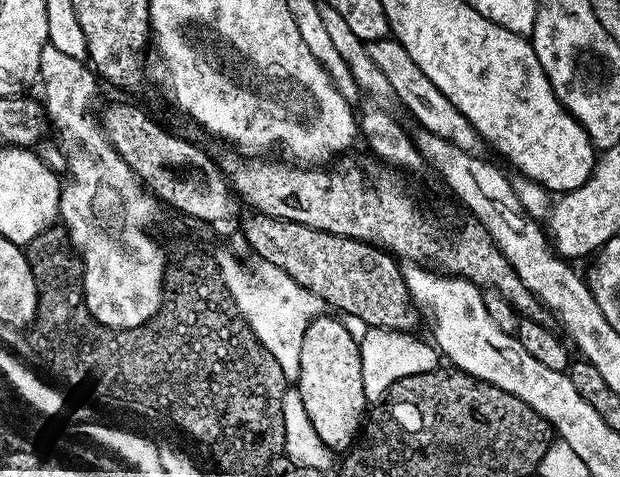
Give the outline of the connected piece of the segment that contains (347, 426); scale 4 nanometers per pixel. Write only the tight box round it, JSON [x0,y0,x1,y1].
[298,315,370,450]

